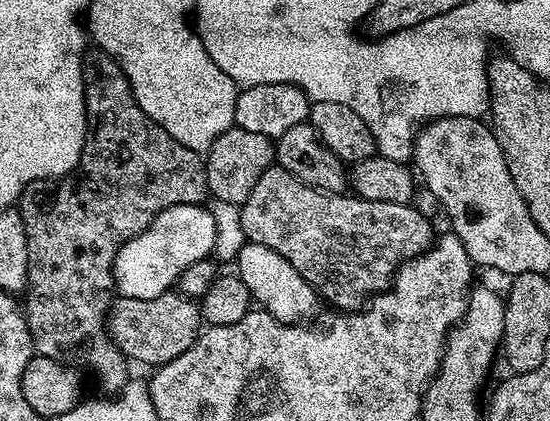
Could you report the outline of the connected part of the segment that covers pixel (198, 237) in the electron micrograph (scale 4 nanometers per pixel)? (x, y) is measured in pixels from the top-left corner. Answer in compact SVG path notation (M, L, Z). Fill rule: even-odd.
M179 204L159 212L139 236L127 240L113 261L113 285L122 298L155 300L174 289L179 275L214 253L215 216L201 204Z

